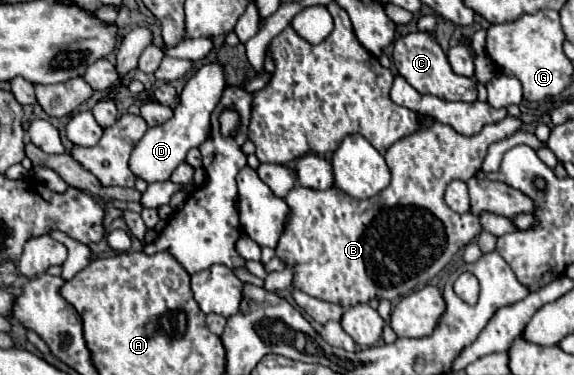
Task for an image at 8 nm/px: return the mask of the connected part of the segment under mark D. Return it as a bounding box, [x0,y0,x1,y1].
[129,62,227,184]

